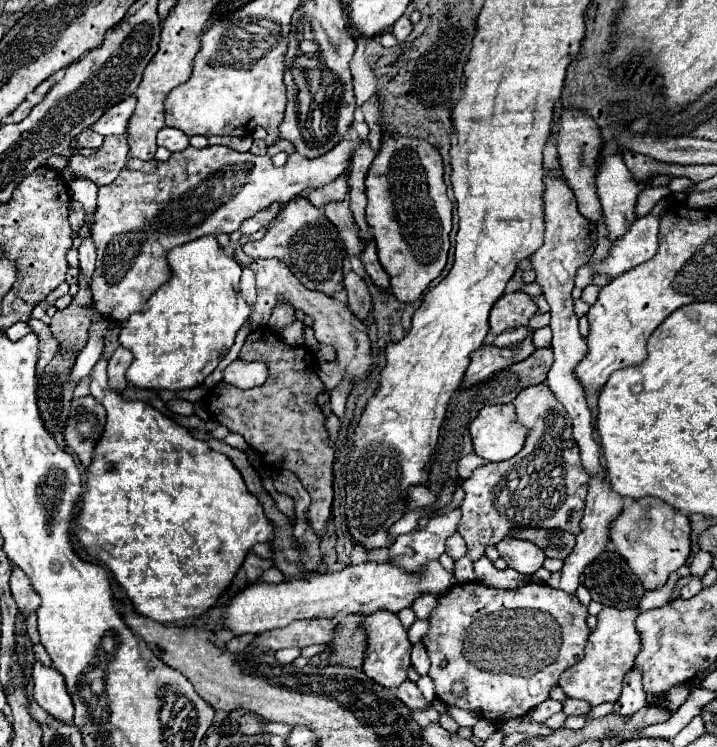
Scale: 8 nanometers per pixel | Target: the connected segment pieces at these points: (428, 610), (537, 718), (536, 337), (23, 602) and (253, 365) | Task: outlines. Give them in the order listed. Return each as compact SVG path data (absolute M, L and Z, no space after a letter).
M424 592L414 600L412 606L414 606L414 612L418 618L428 618L432 614L432 610L438 606L438 594Z
M546 700L542 704L538 704L530 714L528 714L528 720L530 722L540 722L544 724L544 720L548 720L550 716L554 716L556 712L562 710L562 702L554 702L554 700Z
M549 326L538 329L533 335L533 343L537 348L550 347L552 331Z
M14 568L12 578L10 578L10 588L12 588L12 596L18 604L18 610L24 614L24 618L38 612L40 596L32 590L30 580L24 576L24 572L20 568Z
M234 360L224 370L224 382L234 384L238 388L254 388L264 384L268 378L268 368L264 362L244 362Z

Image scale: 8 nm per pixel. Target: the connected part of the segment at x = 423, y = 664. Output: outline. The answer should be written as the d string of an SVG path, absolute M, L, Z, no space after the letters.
M414 644L412 648L412 666L416 668L416 672L422 676L422 674L428 674L428 668L430 668L430 662L428 662L428 654L424 650L424 644Z

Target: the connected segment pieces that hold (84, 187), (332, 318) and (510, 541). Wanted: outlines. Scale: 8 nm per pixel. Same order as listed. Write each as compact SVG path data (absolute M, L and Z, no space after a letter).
M76 178L70 182L70 194L72 194L72 200L78 200L82 204L84 214L86 214L86 224L88 224L88 228L92 228L94 214L96 214L98 186L88 178Z
M277 258L257 259L250 268L256 274L256 288L258 288L258 300L256 300L256 310L252 314L252 330L266 326L270 312L276 304L286 302L290 306L294 306L296 310L302 310L304 316L312 318L312 328L314 328L314 336L318 342L328 344L336 350L336 362L324 362L319 365L318 376L326 386L326 392L332 392L336 386L340 386L340 382L348 380L352 386L364 382L368 378L368 372L372 368L372 346L370 346L370 338L364 330L354 326L354 318L352 312L348 310L346 304L338 302L336 298L330 298L322 292L316 290L308 290L300 284L300 280L288 270L288 266Z
M504 538L496 544L496 550L500 554L500 558L506 560L506 564L510 568L514 568L520 574L532 576L546 560L544 552L532 544L532 542L524 542L518 538Z

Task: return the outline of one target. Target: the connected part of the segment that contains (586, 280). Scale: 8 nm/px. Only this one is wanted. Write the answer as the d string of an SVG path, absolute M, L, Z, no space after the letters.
M652 214L636 218L632 226L626 230L626 234L612 242L606 258L602 258L596 264L584 264L578 268L574 284L578 288L586 288L588 284L592 284L596 274L616 278L626 270L634 268L636 264L650 260L656 254L656 248L658 248L658 218Z

